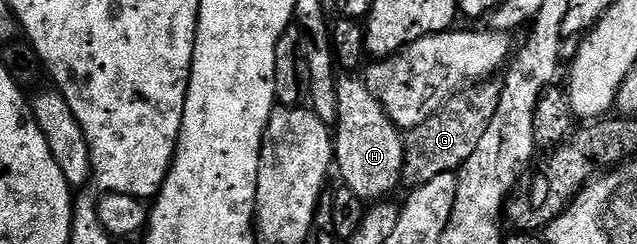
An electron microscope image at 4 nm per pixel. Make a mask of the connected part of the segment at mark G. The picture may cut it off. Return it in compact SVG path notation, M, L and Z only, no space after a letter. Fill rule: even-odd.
M489 79L454 93L422 125L404 134L404 184L409 184L409 187L422 185L435 179L435 175L460 169L464 161L471 159L471 151L479 147L479 139L483 139L483 131L487 131L487 123L495 119L495 111L499 107L501 85L495 82L496 80Z

